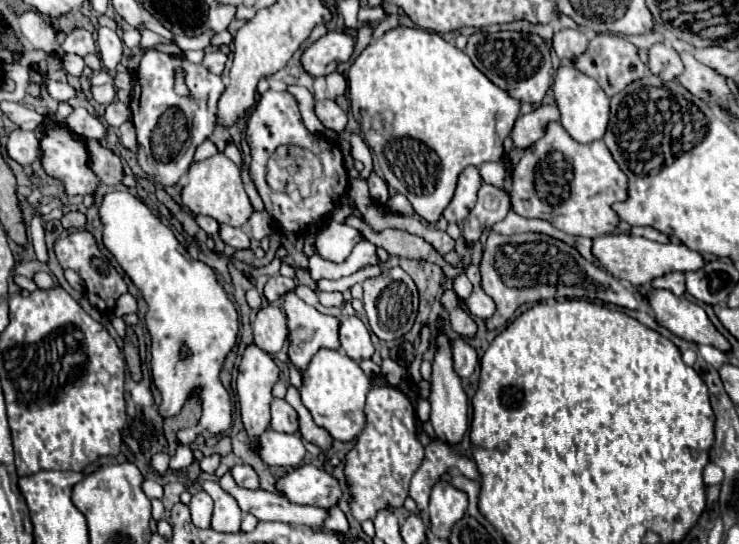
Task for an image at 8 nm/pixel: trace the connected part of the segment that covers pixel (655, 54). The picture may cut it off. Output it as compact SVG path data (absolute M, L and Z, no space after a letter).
M659 42L649 50L649 70L663 80L675 80L683 74L685 66L681 62L681 56L671 46Z

